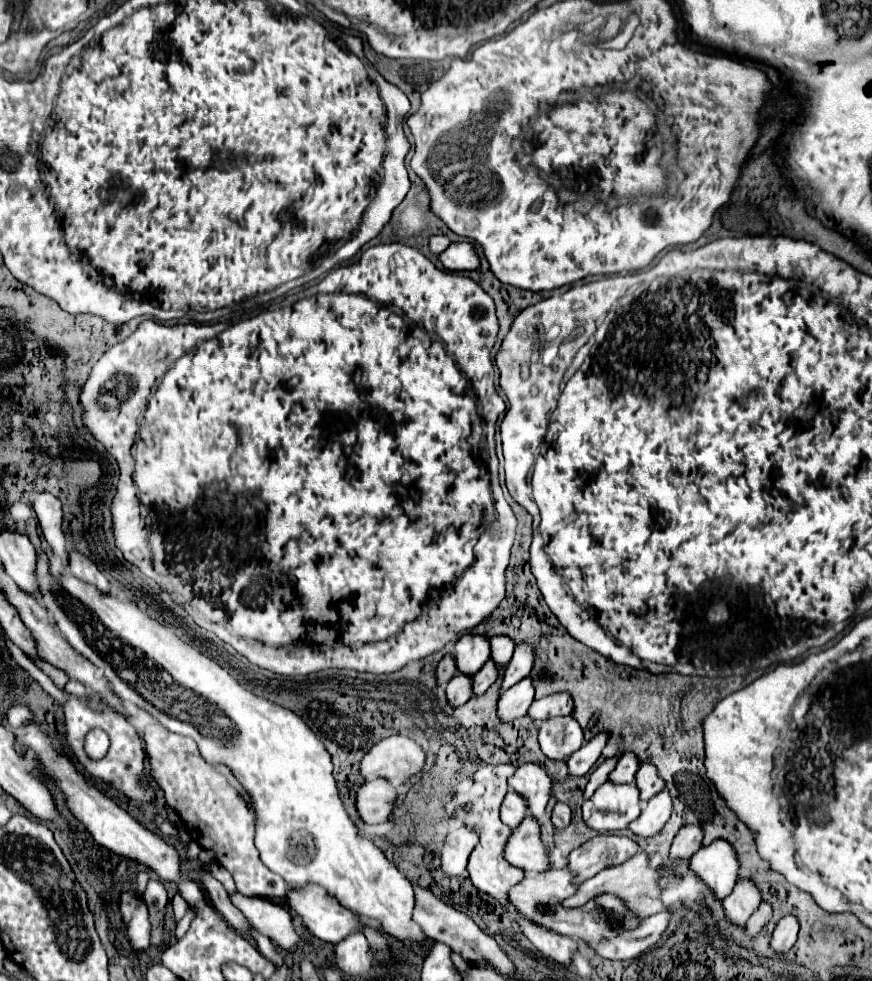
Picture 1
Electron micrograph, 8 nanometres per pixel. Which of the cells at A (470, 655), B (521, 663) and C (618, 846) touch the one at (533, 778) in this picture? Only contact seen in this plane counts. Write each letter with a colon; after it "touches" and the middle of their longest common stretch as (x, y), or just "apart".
A: apart
B: apart
C: apart

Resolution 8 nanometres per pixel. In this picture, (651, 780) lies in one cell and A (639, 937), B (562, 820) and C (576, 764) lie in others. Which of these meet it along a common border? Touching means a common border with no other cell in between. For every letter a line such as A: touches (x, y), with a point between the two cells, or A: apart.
A: apart
B: apart
C: apart

